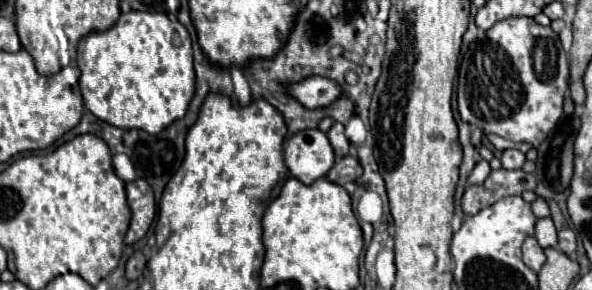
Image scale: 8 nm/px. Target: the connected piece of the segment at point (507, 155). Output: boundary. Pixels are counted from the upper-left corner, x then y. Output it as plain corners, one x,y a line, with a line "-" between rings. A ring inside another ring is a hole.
507,149
501,155
501,163
503,163
505,169
521,169
523,163
525,163
525,155
517,149

